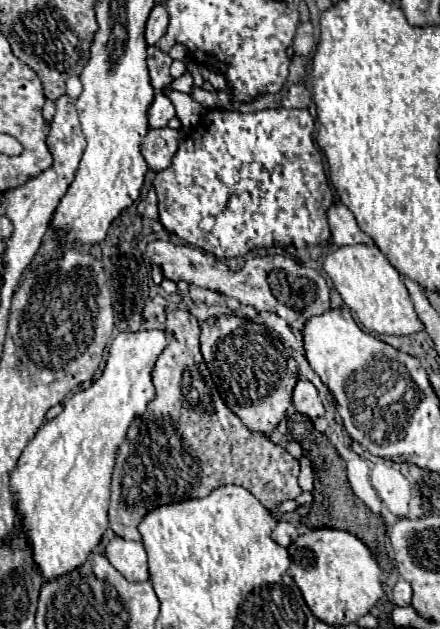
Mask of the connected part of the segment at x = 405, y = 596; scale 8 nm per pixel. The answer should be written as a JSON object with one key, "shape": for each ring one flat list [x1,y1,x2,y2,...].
{"shape":[[400,578,392,590,392,596,394,596,394,604,396,606,410,606,410,600,412,600,412,588,410,584]]}

